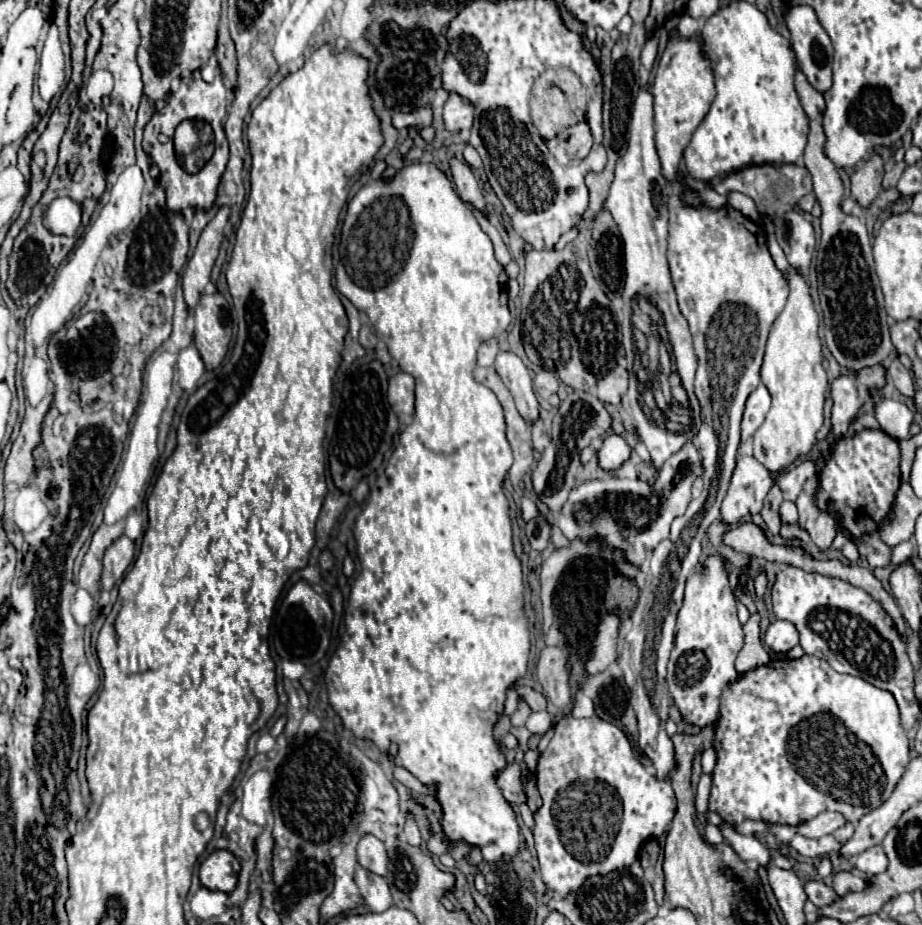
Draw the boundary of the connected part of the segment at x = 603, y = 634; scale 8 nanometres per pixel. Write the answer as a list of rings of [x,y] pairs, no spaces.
[[[605,615],[599,623],[597,637],[593,641],[591,659],[587,661],[587,673],[595,675],[605,671],[617,657],[617,633],[619,633],[619,619],[615,615]]]

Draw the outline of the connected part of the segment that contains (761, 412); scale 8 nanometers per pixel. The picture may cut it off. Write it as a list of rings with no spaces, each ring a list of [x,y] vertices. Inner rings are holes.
[[[759,385],[747,399],[745,405],[745,415],[743,415],[743,425],[741,425],[741,441],[747,441],[757,427],[763,423],[767,411],[771,405],[771,395],[765,385]]]

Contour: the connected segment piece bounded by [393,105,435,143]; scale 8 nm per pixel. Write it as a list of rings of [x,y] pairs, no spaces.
[[[425,105],[425,107],[413,109],[411,113],[397,113],[393,117],[393,125],[397,129],[405,129],[405,127],[417,129],[419,135],[427,143],[431,143],[433,141],[433,135],[435,135],[435,127],[433,127],[433,107],[431,105]]]

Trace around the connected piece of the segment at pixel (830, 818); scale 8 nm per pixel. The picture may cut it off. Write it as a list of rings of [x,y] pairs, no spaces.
[[[825,811],[825,813],[819,813],[817,817],[813,817],[811,821],[805,821],[803,825],[797,827],[797,831],[805,837],[823,837],[823,835],[829,835],[833,833],[835,829],[843,827],[847,823],[847,819],[841,815],[841,813],[831,813],[831,811]]]

